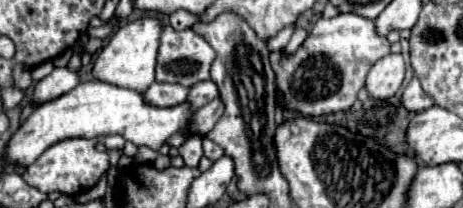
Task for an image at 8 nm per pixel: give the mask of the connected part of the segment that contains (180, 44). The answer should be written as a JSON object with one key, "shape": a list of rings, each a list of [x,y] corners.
{"shape":[[[171,25],[165,27],[161,35],[161,47],[157,57],[157,81],[163,83],[181,83],[181,85],[195,85],[199,81],[209,79],[209,67],[215,61],[215,51],[207,45],[207,41],[197,35],[193,29],[175,31]]]}

